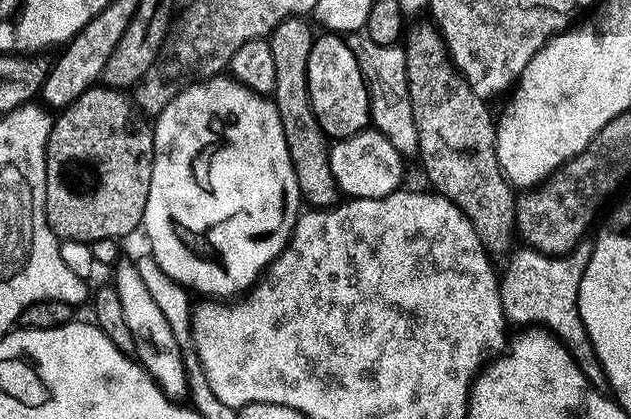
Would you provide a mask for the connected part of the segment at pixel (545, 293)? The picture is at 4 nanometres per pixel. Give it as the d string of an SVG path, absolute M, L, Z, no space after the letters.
M581 243L569 256L545 256L526 246L520 249L519 253L516 251L506 261L507 269L504 272L502 269L501 272L499 293L503 299L503 313L512 325L520 324L520 329L532 328L550 332L569 349L571 357L577 362L587 381L601 395L611 396L611 383L593 350L579 314L579 291L585 278L585 270L591 261L592 245Z

